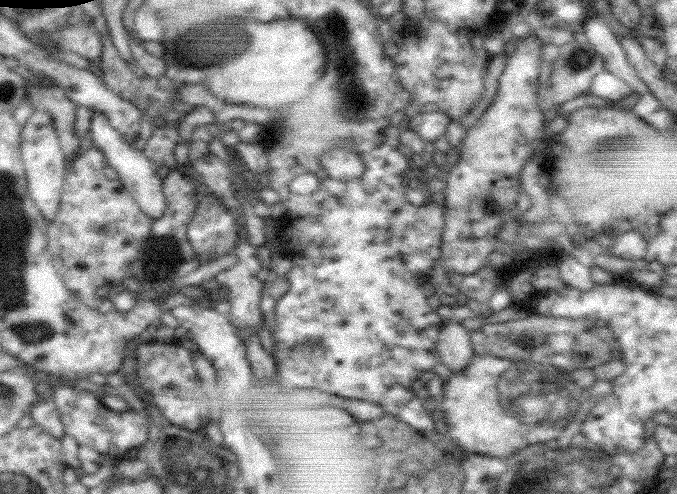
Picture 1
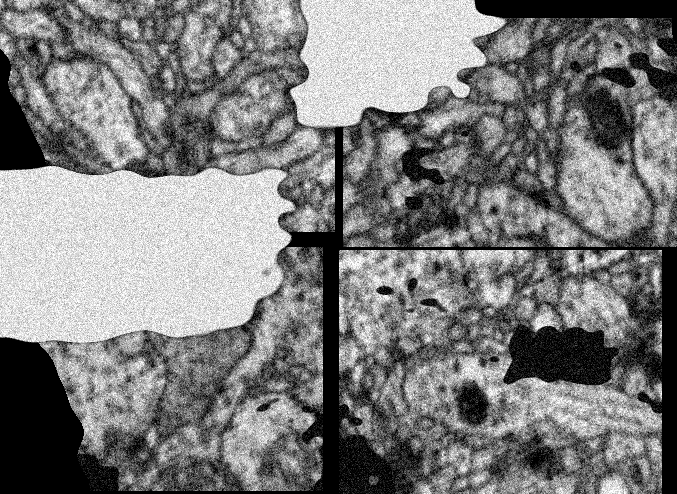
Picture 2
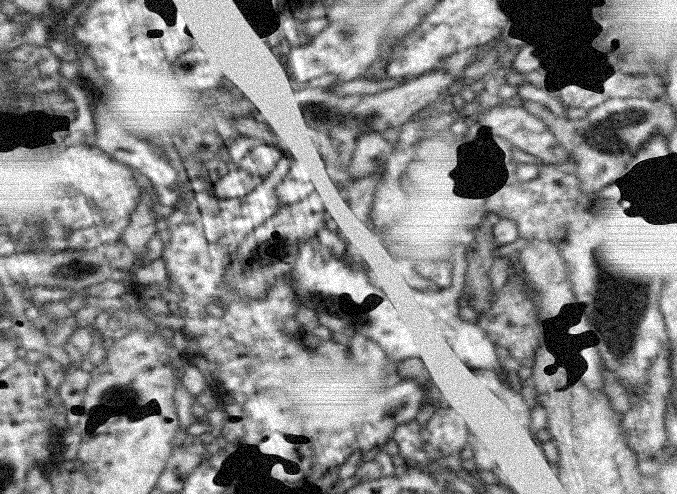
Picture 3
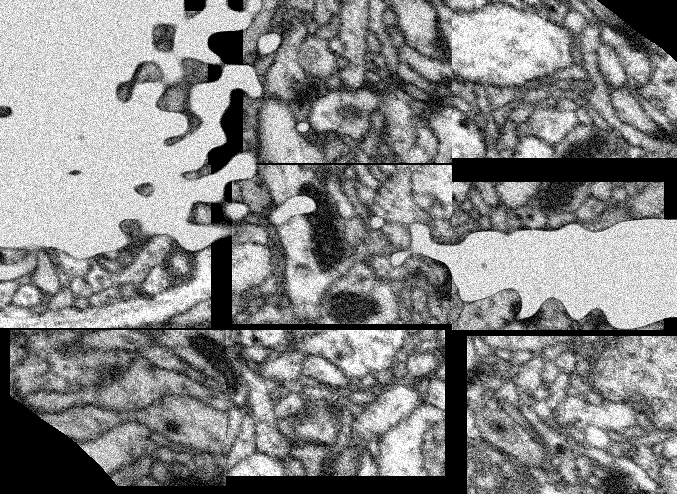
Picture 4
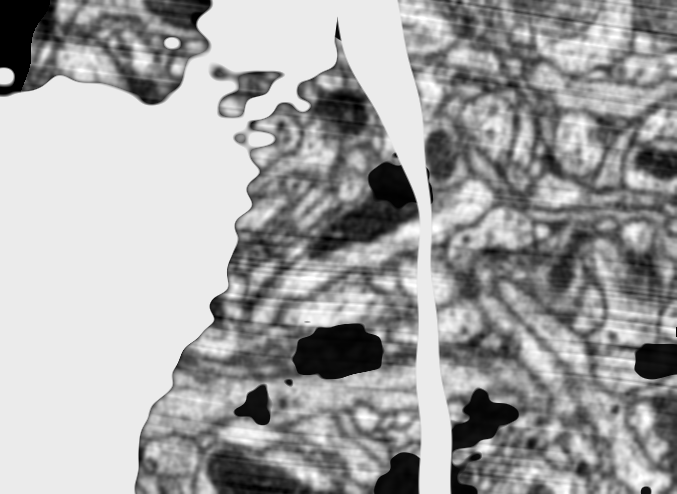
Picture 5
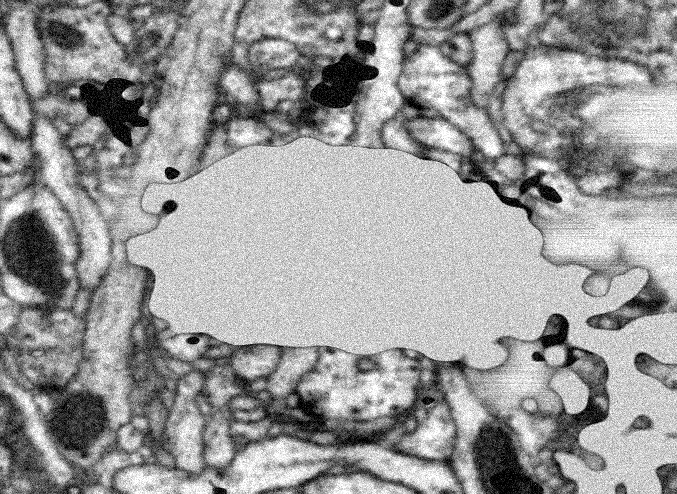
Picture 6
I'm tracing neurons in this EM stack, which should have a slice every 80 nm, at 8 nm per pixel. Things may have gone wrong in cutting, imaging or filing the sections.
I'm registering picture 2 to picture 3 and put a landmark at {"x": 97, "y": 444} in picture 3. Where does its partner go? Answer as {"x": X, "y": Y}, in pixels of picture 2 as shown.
{"x": 515, "y": 424}

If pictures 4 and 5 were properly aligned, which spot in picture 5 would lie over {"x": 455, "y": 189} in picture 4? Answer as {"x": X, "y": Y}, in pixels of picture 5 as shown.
{"x": 233, "y": 109}

